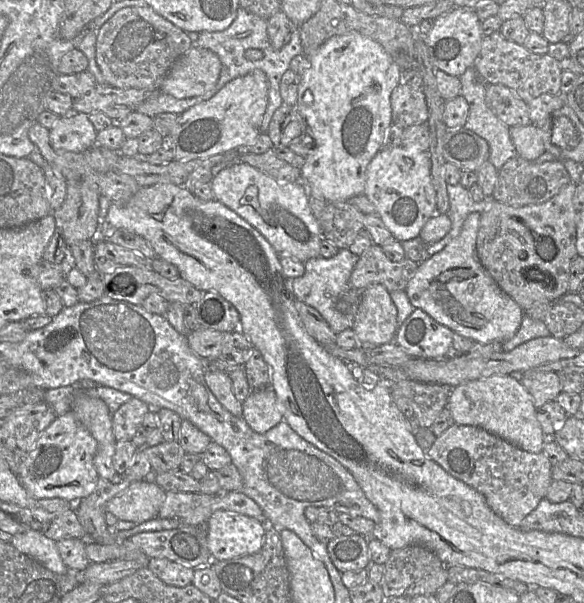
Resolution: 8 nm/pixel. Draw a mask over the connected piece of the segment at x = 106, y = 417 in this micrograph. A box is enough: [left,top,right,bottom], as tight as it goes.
[71,394,116,481]

